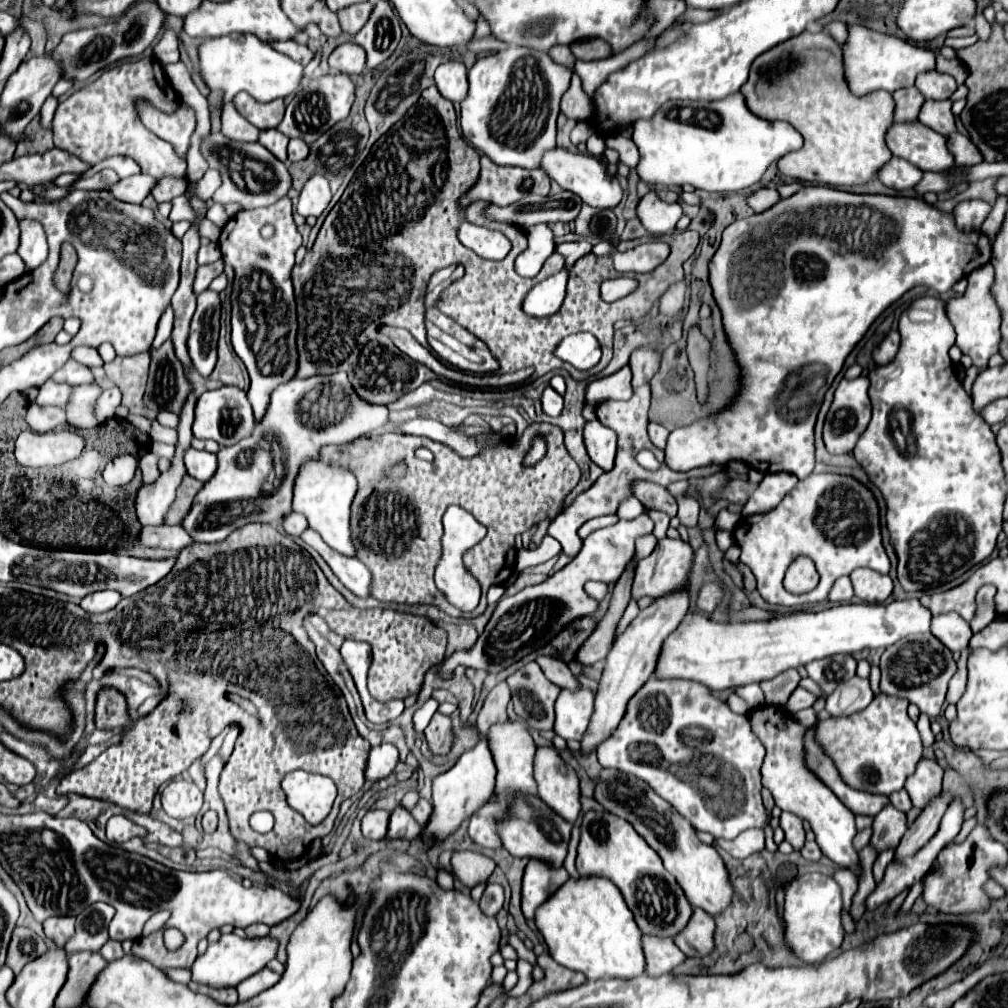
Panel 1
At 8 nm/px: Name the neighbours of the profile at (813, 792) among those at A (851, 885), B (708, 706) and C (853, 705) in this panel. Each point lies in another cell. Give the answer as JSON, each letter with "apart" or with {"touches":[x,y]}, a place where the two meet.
{"A":{"touches":[849,870]},"B":{"touches":[762,744]},"C":"apart"}

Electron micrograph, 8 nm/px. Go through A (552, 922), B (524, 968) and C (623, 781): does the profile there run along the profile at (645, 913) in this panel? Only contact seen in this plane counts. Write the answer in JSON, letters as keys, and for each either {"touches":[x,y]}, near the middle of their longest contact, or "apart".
{"A":{"touches":[621,897]},"B":"apart","C":{"touches":[655,851]}}

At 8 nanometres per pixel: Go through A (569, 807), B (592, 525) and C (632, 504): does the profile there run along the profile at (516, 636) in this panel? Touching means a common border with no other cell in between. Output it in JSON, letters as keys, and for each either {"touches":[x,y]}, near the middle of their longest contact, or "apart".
{"A":"apart","B":{"touches":[600,529]},"C":{"touches":[633,518]}}

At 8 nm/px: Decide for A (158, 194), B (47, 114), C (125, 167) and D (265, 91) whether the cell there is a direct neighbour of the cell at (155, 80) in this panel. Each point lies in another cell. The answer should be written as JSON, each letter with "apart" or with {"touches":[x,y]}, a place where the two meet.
{"A":{"touches":[171,175]},"B":{"touches":[54,115]},"C":{"touches":[130,158]},"D":"apart"}

